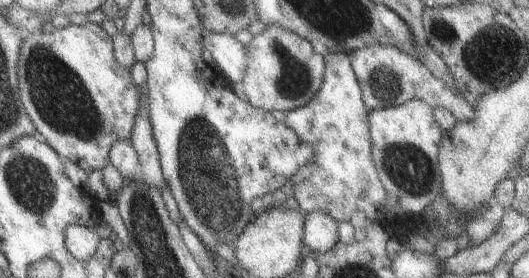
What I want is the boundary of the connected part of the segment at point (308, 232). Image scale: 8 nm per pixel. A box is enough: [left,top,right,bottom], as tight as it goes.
[302,211,338,253]

